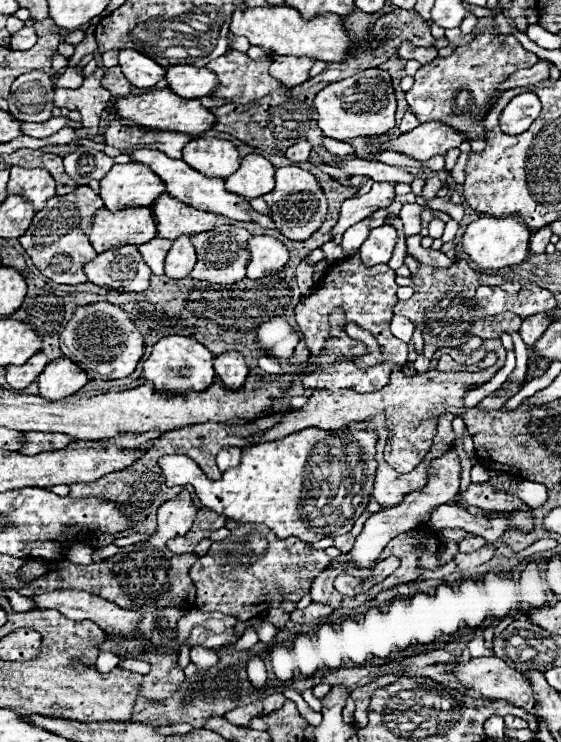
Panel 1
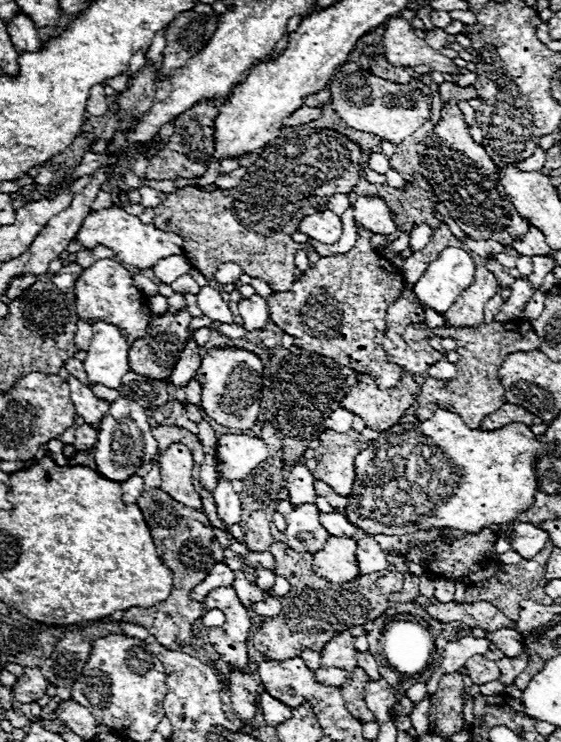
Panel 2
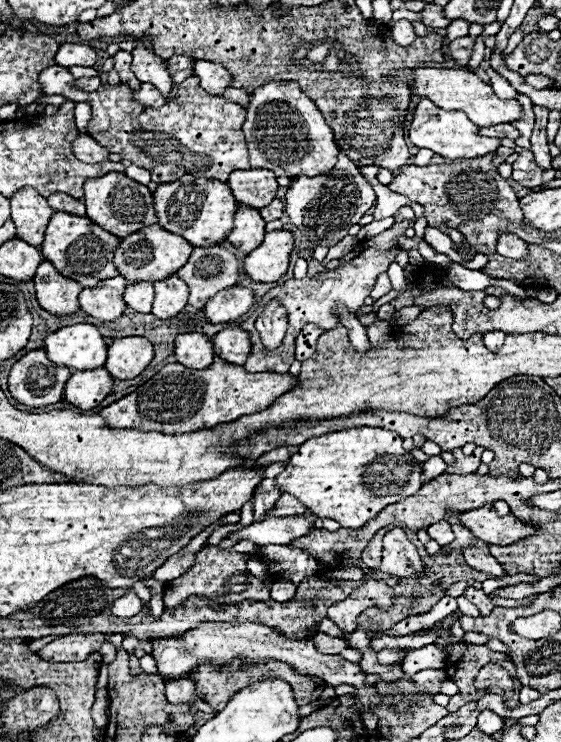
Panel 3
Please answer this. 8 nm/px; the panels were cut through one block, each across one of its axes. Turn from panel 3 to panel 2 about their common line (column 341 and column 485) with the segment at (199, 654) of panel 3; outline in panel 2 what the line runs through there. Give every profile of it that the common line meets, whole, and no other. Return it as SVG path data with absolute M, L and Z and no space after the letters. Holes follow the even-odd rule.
M476 654L472 656L468 662L466 662L466 670L468 670L468 676L472 680L472 684L488 684L492 680L498 680L500 678L500 670L496 666L494 660L488 660L486 656L482 654Z

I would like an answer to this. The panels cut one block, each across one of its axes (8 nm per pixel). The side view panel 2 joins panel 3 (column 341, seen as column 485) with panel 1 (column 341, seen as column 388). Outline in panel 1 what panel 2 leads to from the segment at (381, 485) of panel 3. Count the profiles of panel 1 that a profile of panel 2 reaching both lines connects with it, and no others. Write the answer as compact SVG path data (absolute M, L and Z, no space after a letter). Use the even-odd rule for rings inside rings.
M306 428L302 432L290 434L282 440L272 442L260 442L252 444L242 450L240 466L228 468L220 480L208 480L200 466L182 454L174 454L178 458L174 464L174 472L166 470L166 474L182 474L182 480L178 480L180 486L190 484L200 498L200 502L220 514L228 520L238 522L260 522L266 524L278 538L290 538L296 536L304 542L318 542L326 536L340 536L352 530L354 522L360 518L360 514L366 510L370 502L370 494L374 490L374 478L378 462L374 458L376 454L376 442L378 434L376 430L318 430L318 428Z

